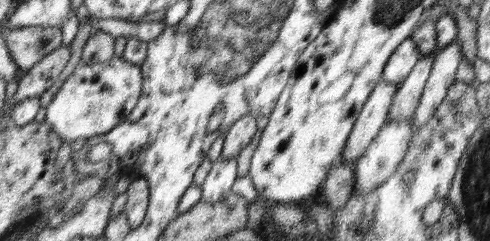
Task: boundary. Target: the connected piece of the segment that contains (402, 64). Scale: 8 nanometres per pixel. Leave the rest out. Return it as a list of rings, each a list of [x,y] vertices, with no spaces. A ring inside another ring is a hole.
[[[411,38],[404,40],[388,58],[380,81],[400,84],[410,74],[412,68],[421,60],[422,54]]]

